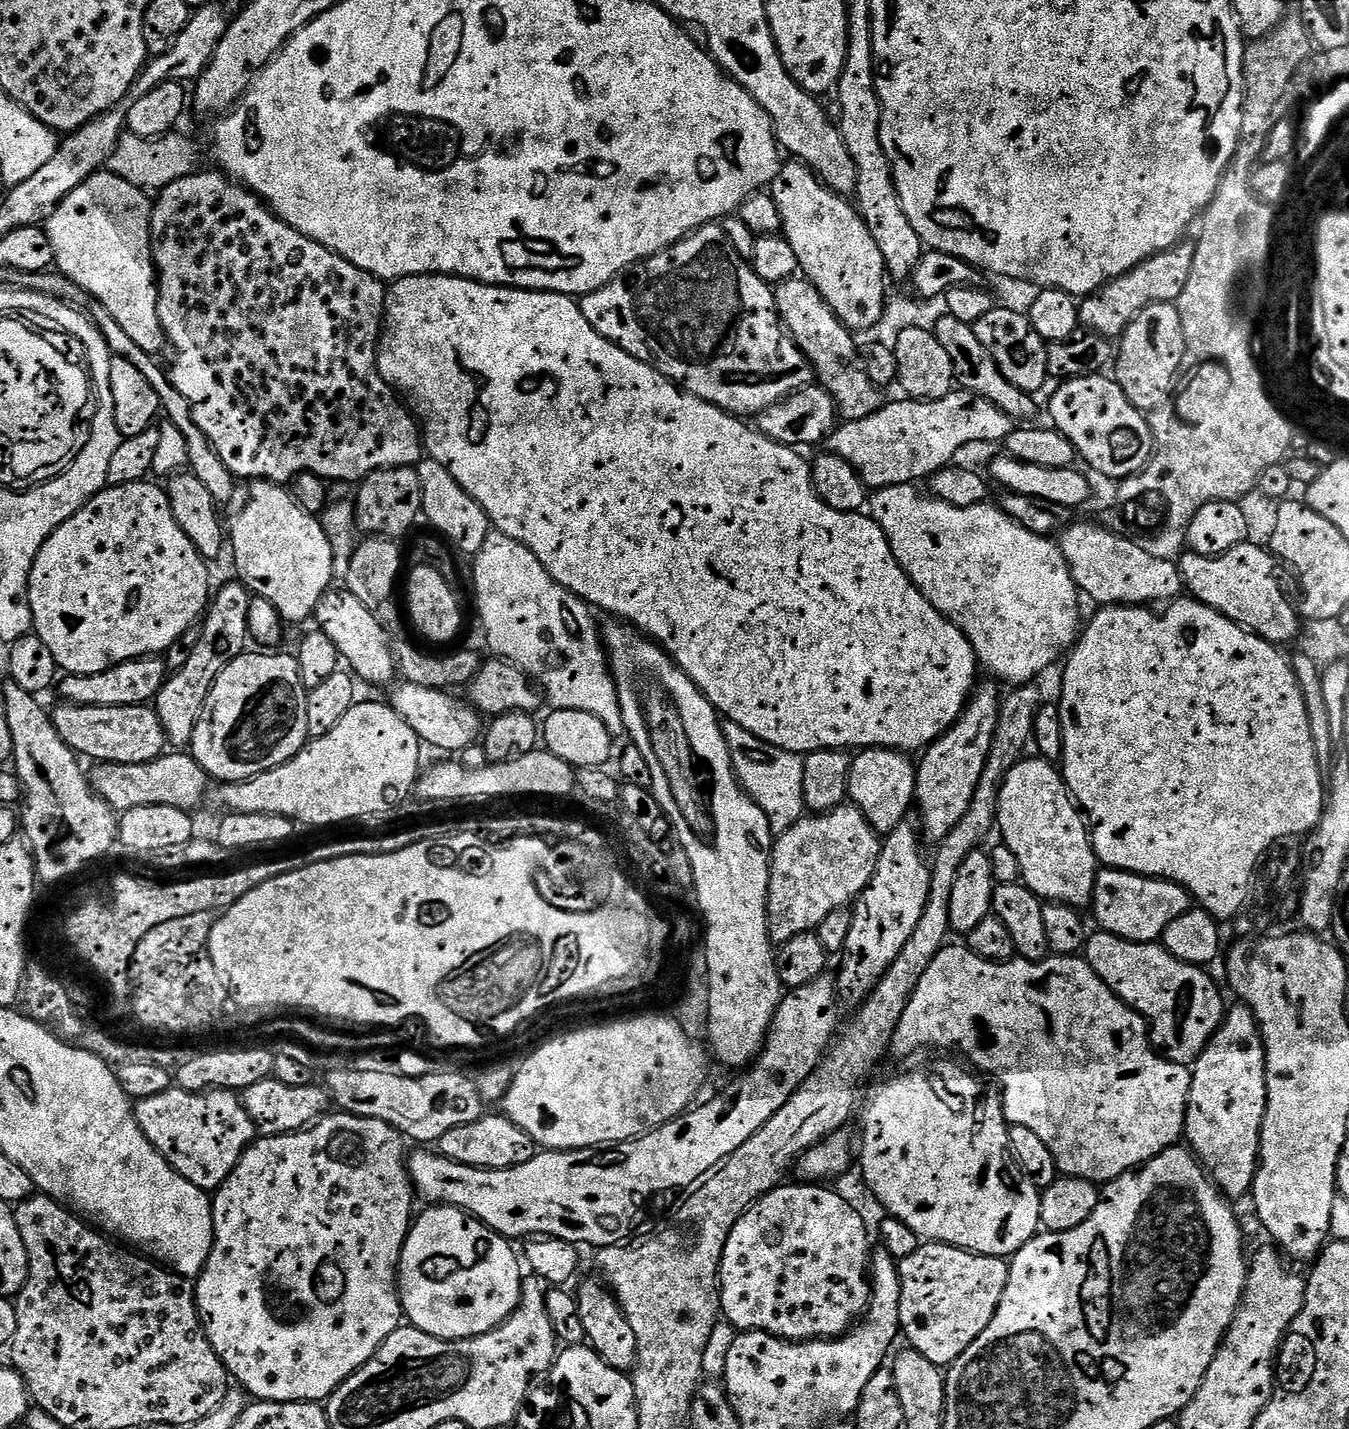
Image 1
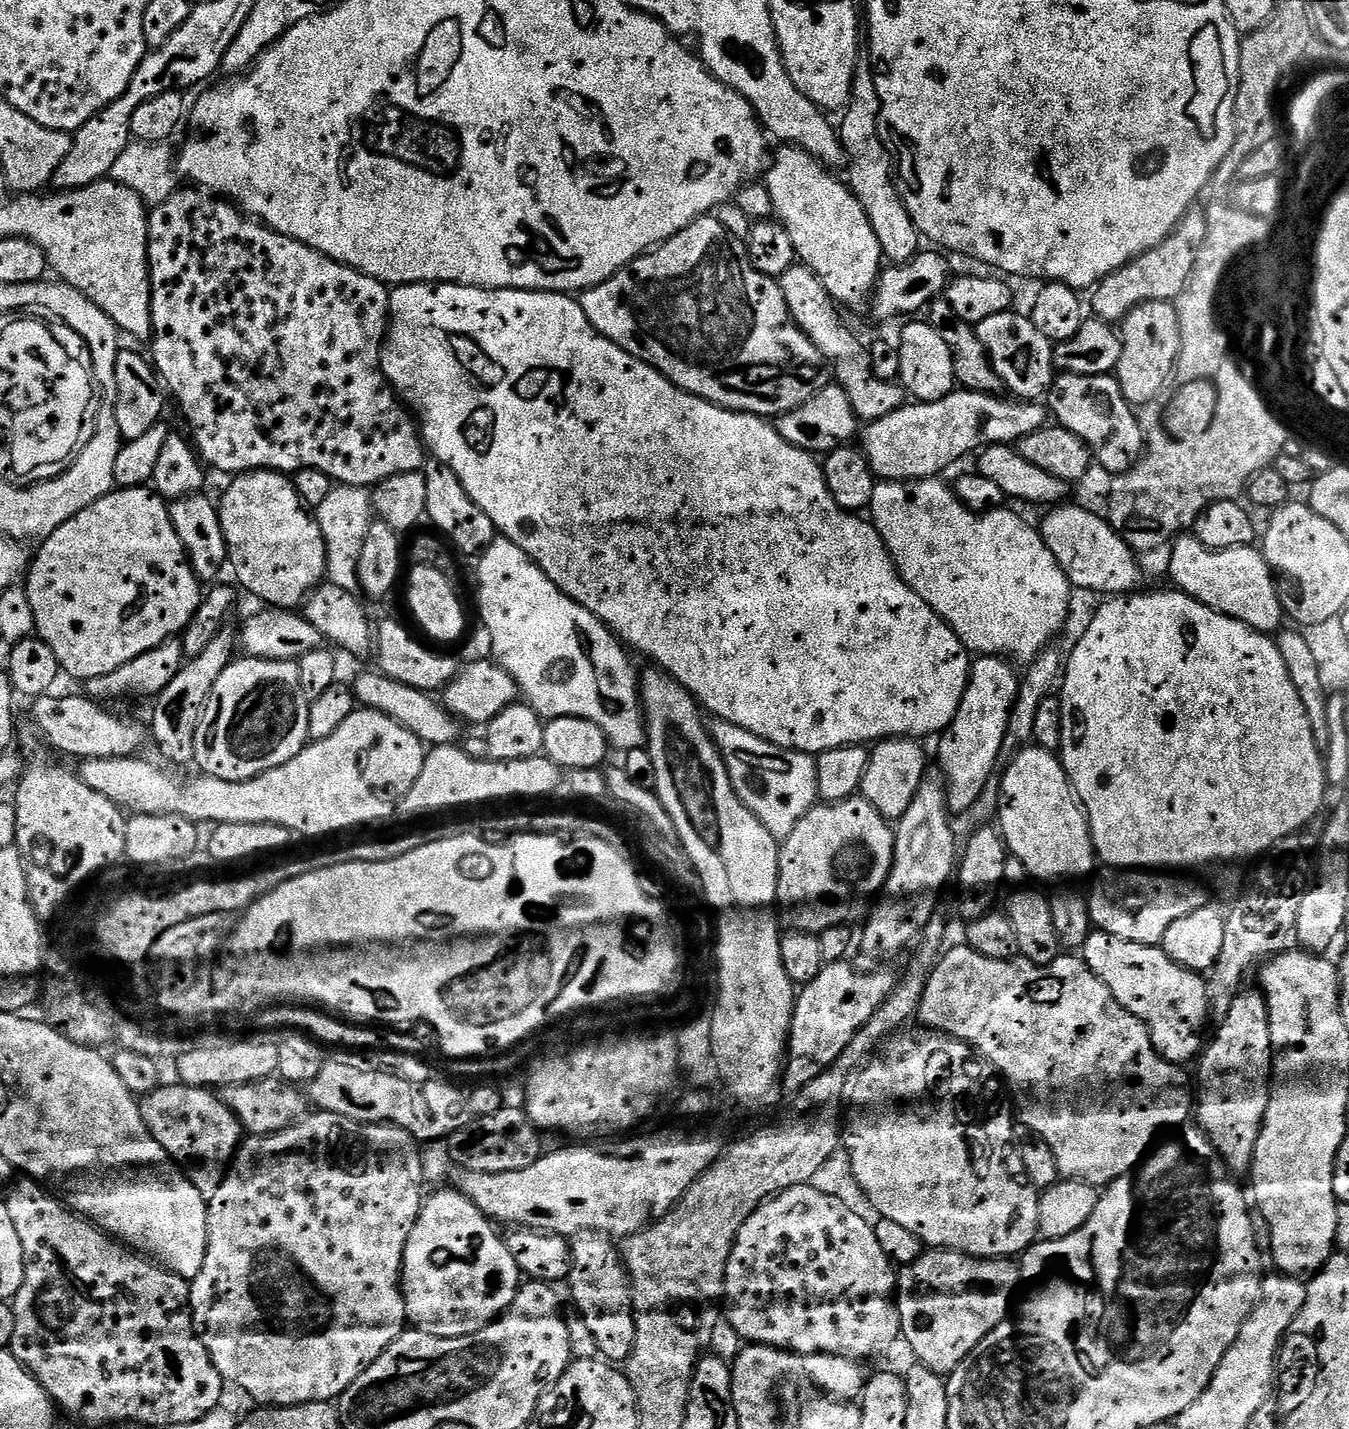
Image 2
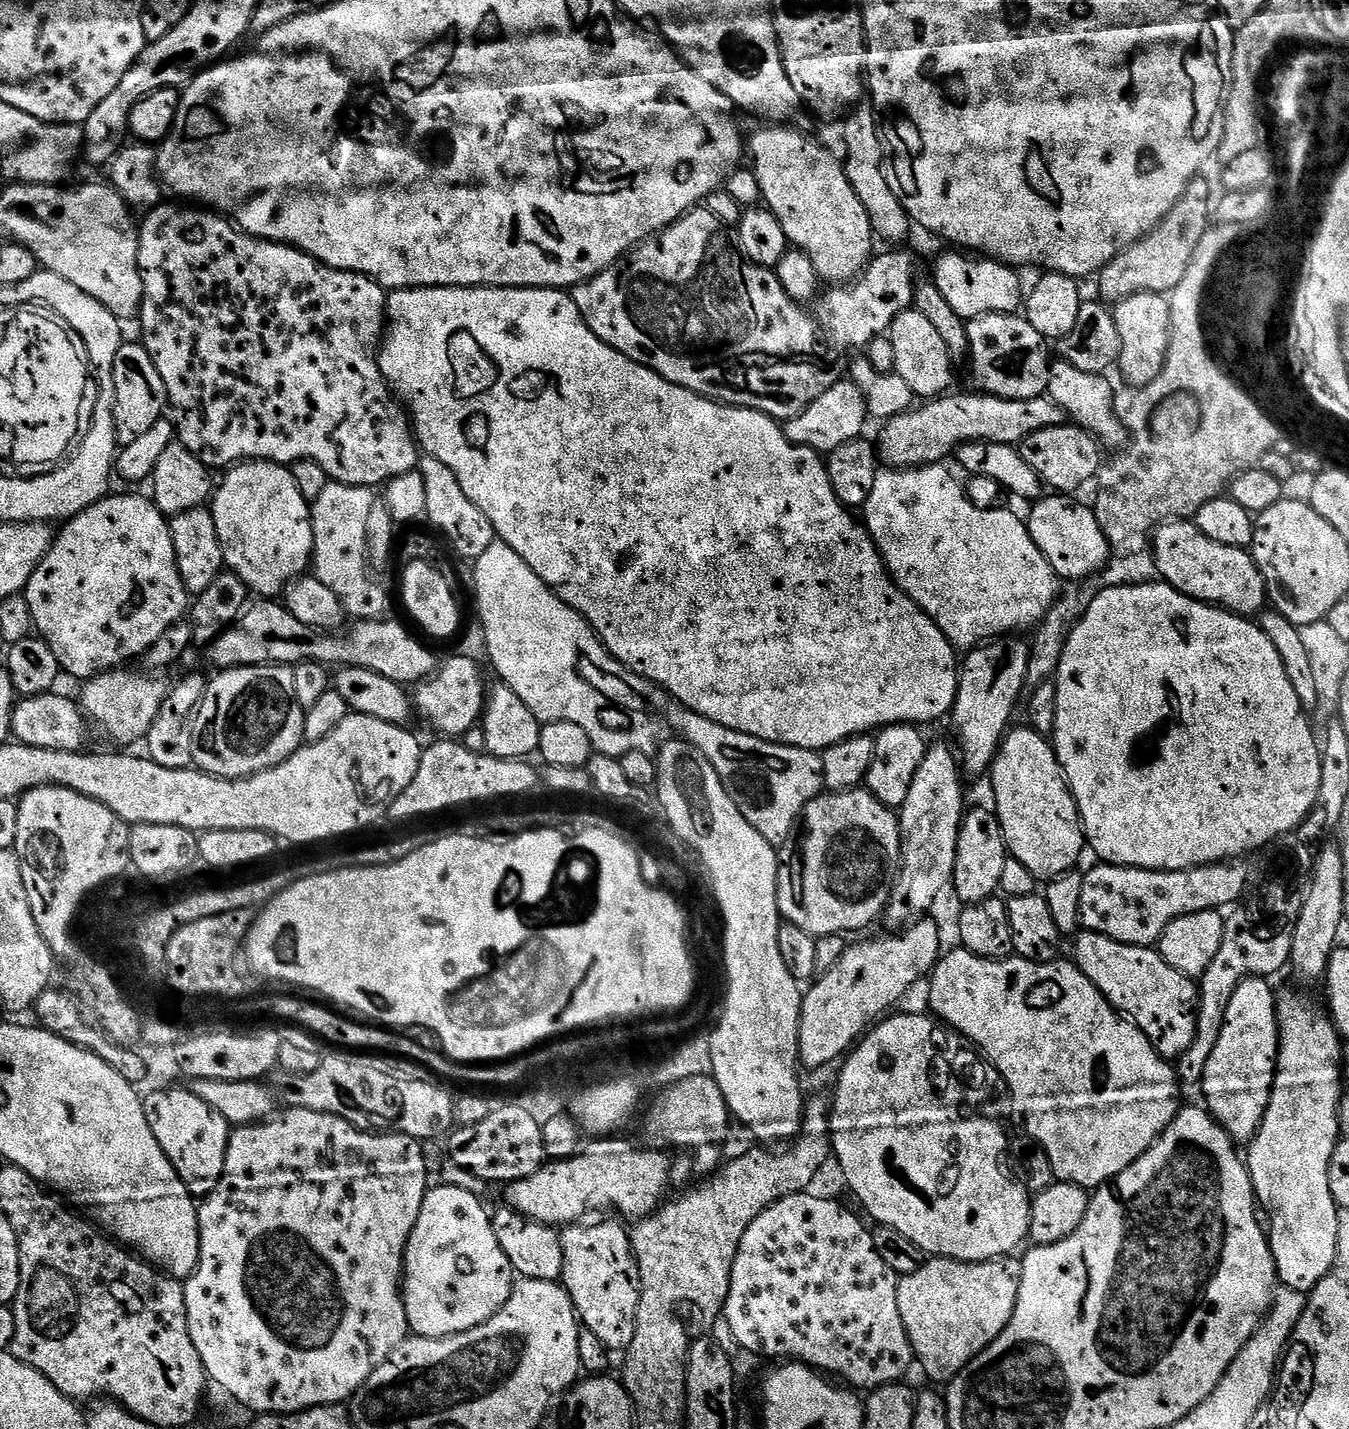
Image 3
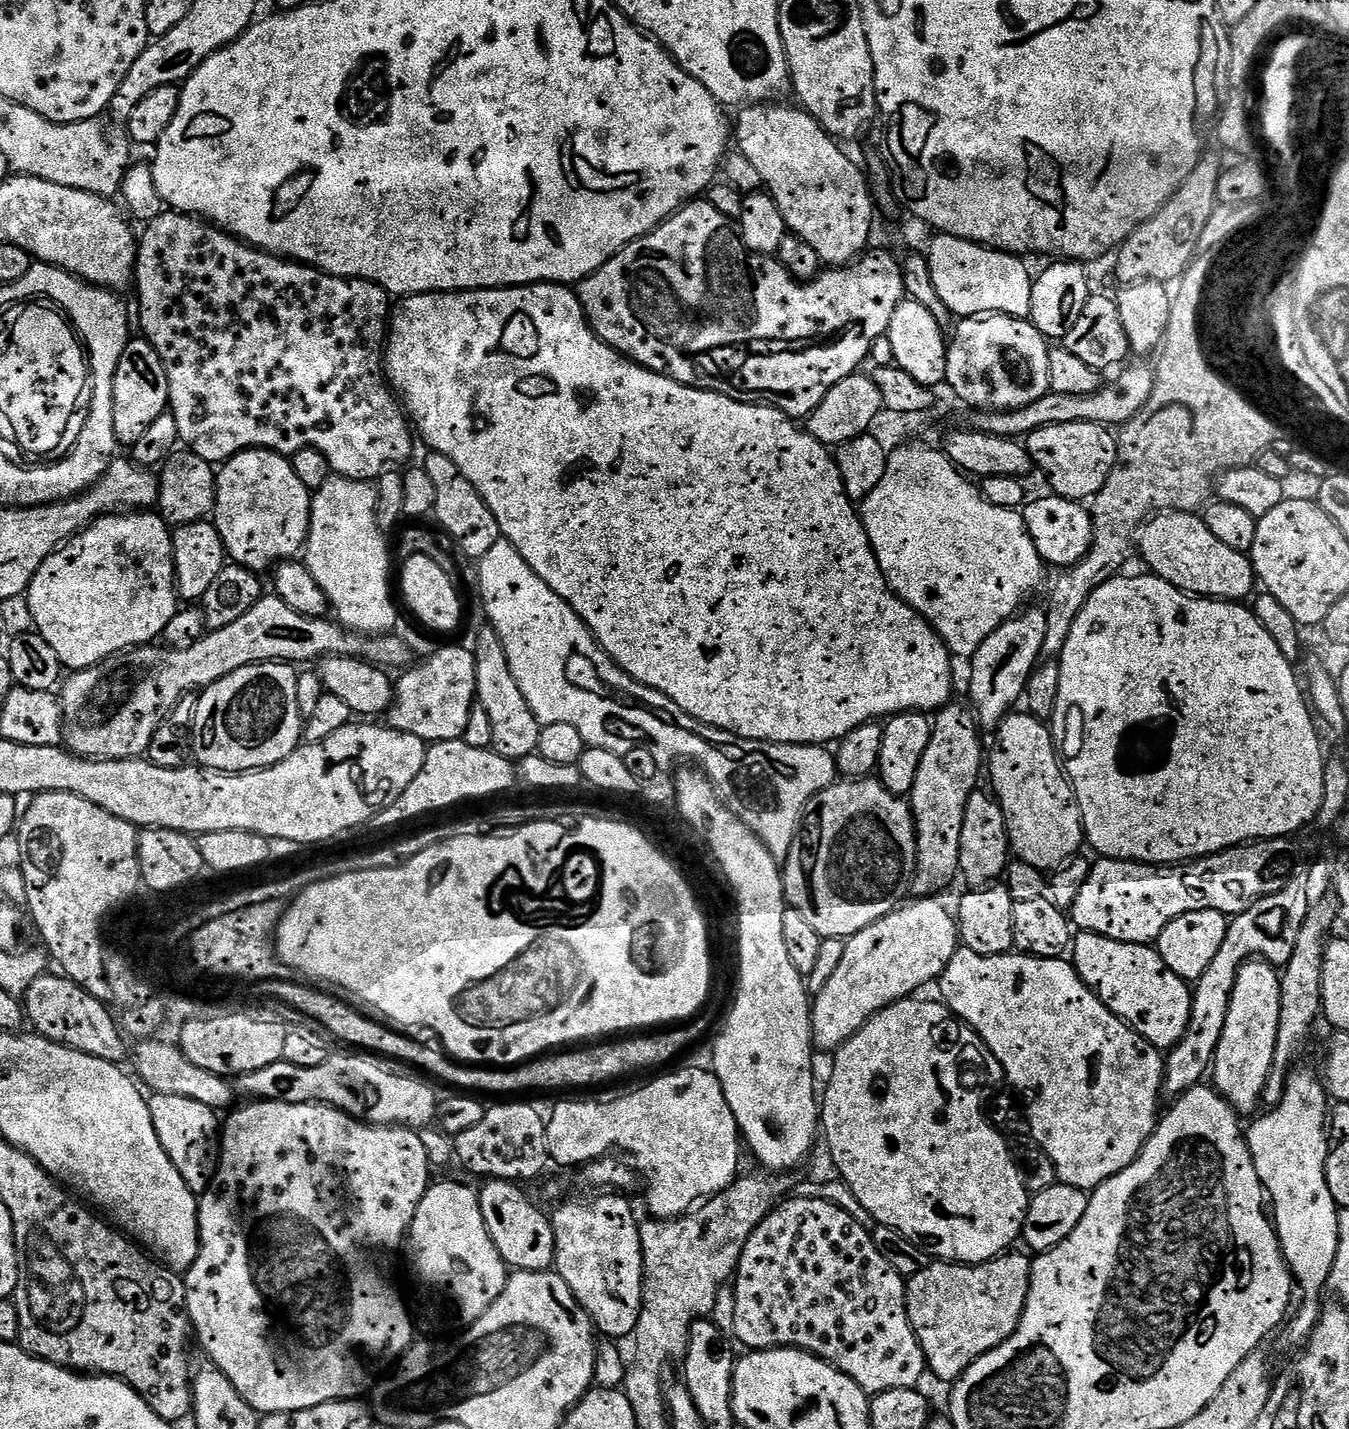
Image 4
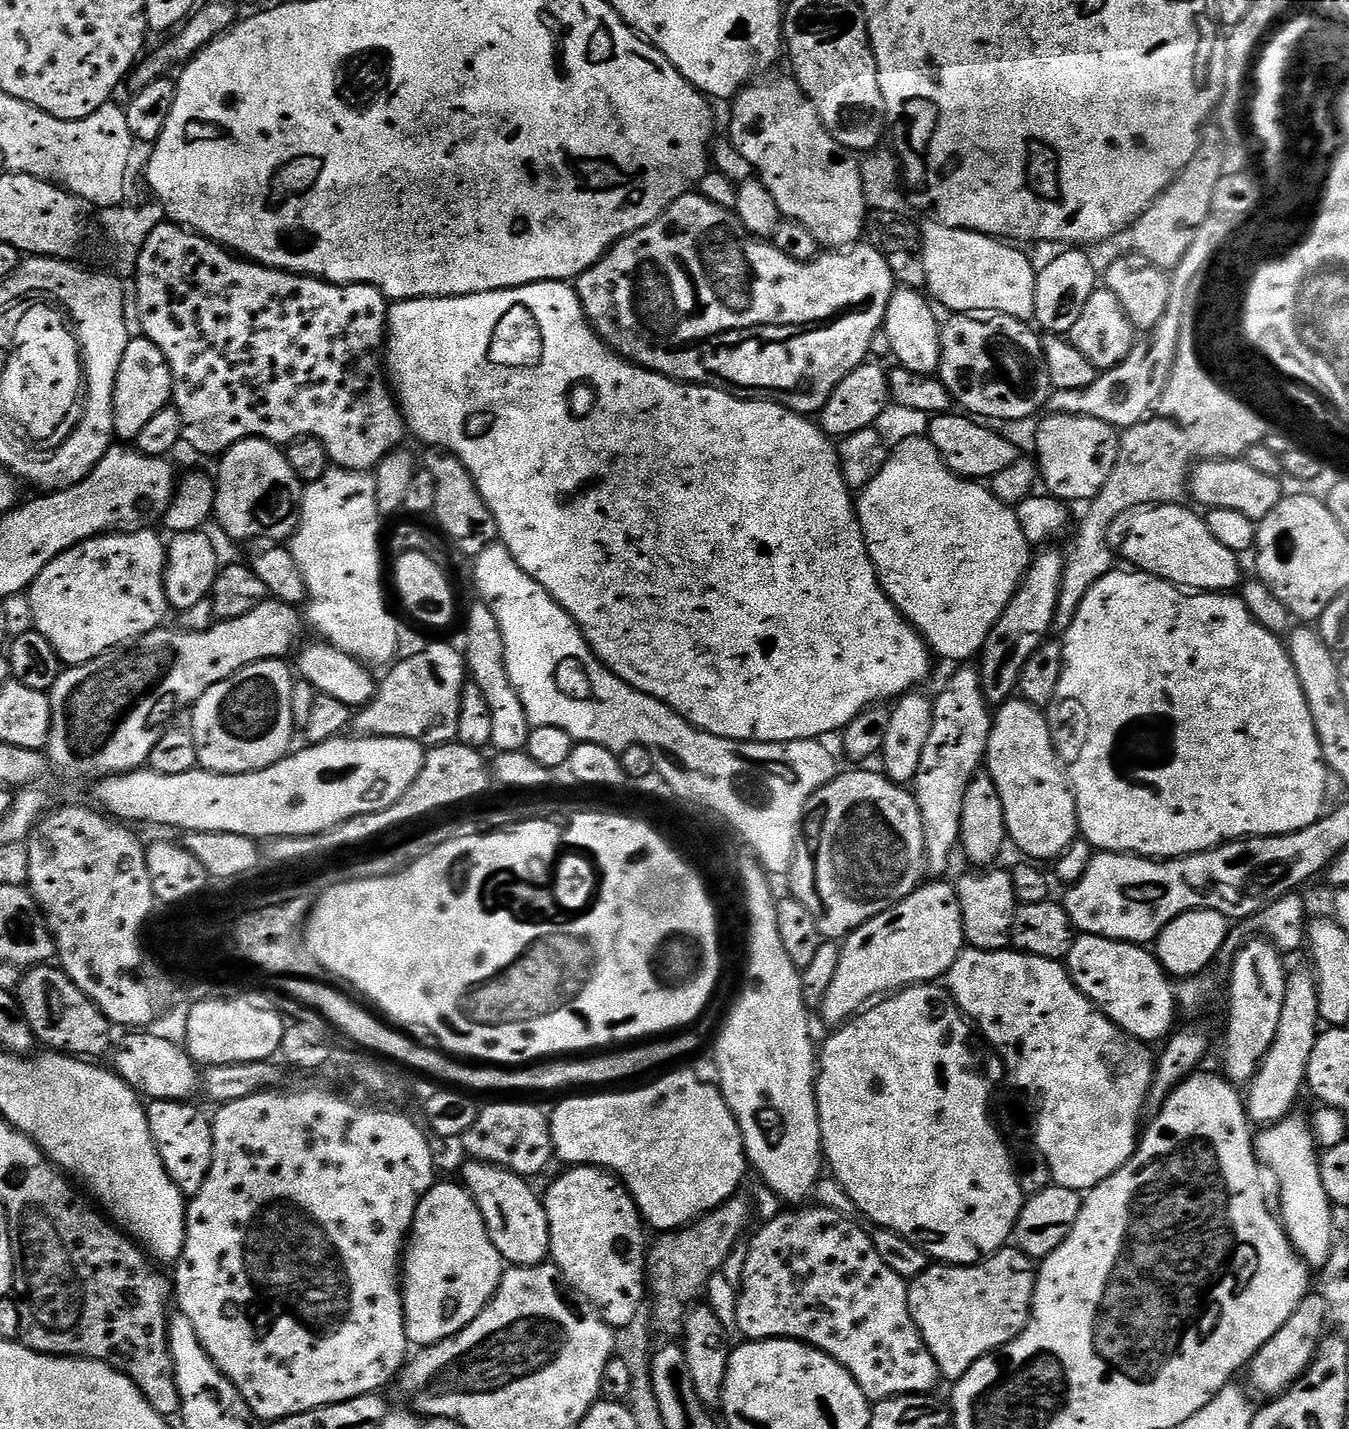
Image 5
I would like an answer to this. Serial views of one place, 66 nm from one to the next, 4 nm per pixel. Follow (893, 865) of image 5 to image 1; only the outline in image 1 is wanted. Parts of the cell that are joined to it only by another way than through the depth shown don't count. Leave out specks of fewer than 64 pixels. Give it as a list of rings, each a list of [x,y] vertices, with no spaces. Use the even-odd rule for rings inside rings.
[[[845,802],[832,812],[808,814],[786,834],[775,837],[772,845],[772,877],[768,887],[768,934],[773,945],[783,946],[803,932],[816,932],[820,924],[839,908],[848,908],[860,899],[872,880],[882,847],[881,837],[855,804]]]

